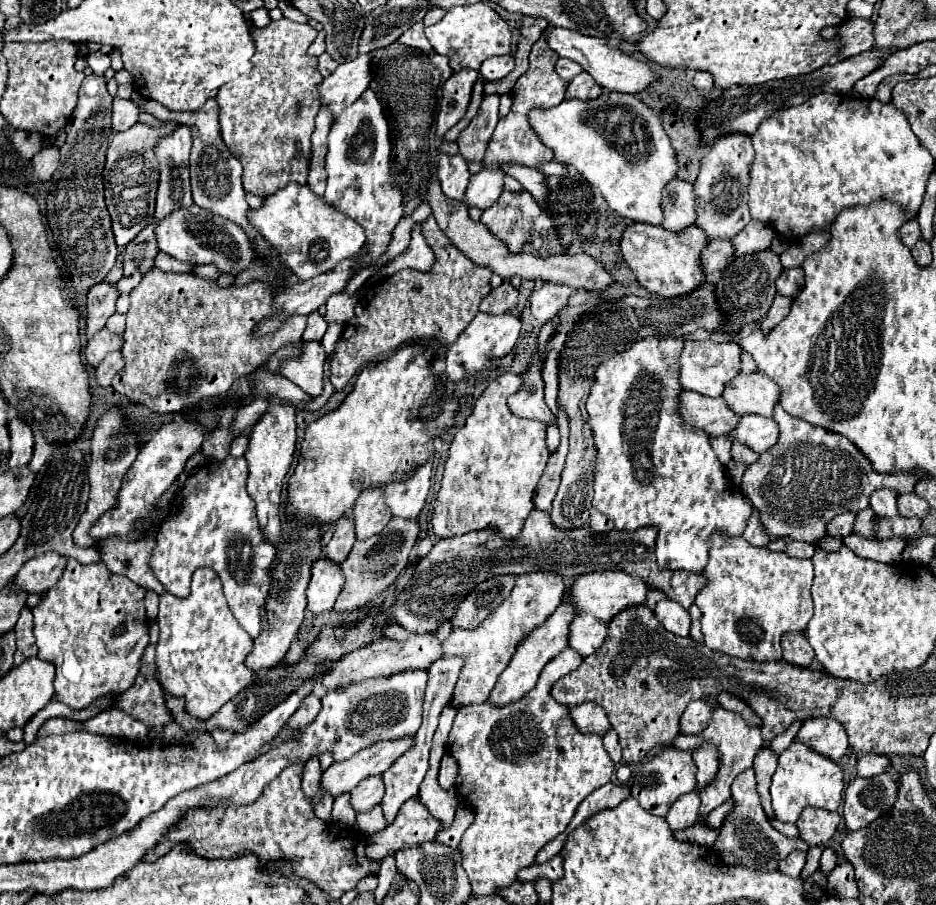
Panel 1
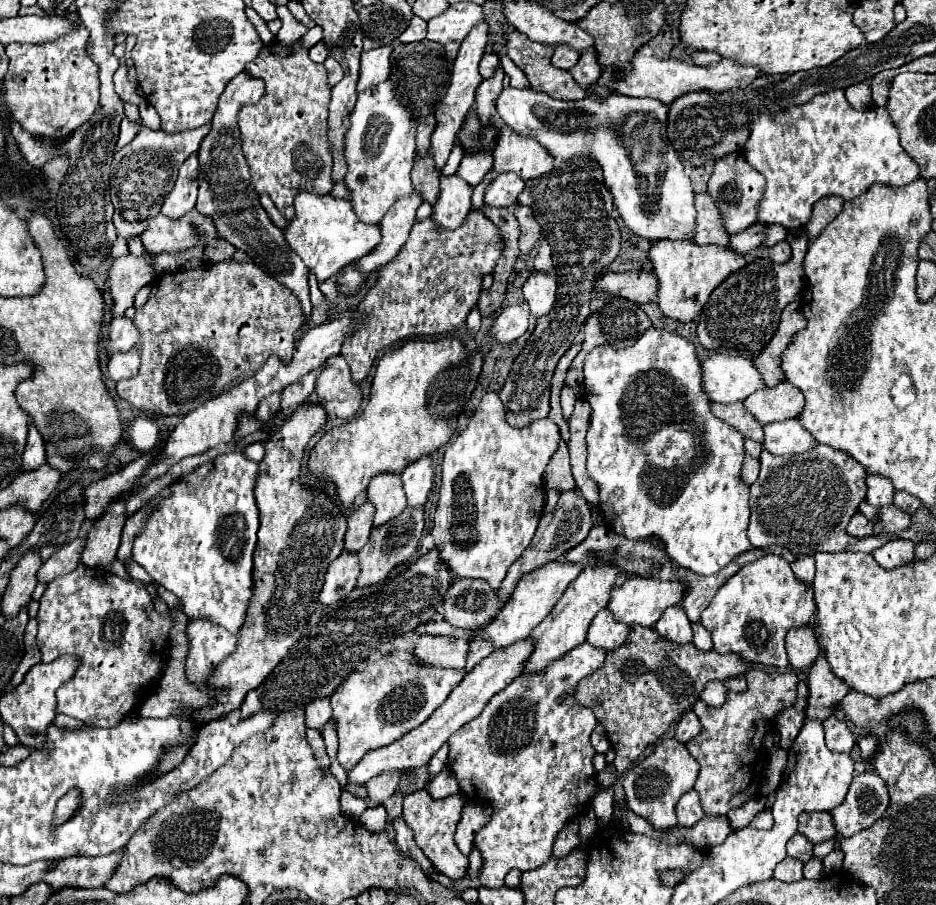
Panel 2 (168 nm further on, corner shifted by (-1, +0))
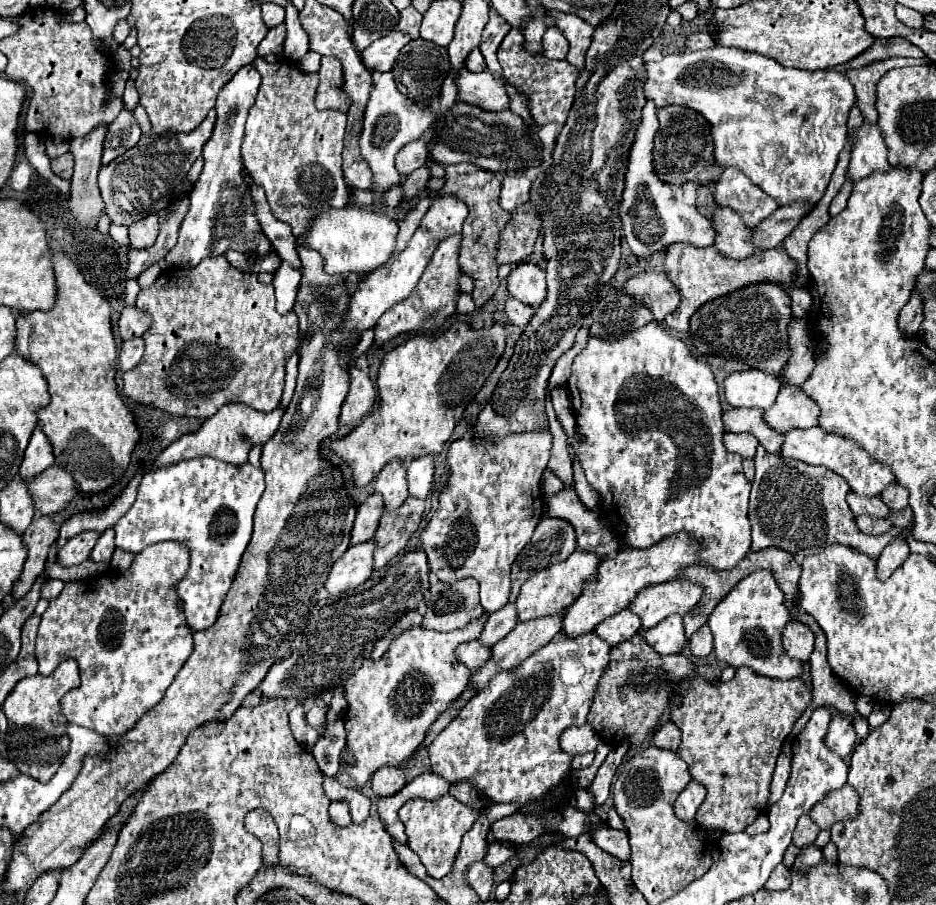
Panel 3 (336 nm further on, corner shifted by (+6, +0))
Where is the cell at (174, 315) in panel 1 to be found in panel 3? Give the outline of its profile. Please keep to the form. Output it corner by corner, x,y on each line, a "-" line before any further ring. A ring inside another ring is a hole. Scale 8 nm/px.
207,257
197,267
165,269
153,285
143,287
139,291
135,305
143,311
149,311
153,323
143,335
143,341
145,341
143,361
135,369
123,373
123,393
129,399
143,403
143,405
149,405
149,407
157,407
157,409
167,411
167,413
177,415
177,417
199,417
199,419
209,419
227,403
245,403
245,405
249,405
257,411
263,411
263,413
273,411
281,403
281,395
283,395
283,387
285,387
285,359
291,355
291,351
297,351
297,347
299,347
299,329
297,329
297,317
293,311
287,315
281,315
275,311
273,285
263,285
257,281
257,275
235,269
233,265
229,265
229,261
225,257

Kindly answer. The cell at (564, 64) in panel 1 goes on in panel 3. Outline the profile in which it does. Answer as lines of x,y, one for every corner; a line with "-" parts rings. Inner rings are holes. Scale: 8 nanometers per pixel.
557,27
547,29
543,43
545,43
545,49
547,49
547,59
565,59
569,43

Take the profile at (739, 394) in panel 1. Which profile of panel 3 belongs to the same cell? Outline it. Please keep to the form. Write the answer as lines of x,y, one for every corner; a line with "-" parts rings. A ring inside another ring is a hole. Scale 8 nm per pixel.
783,385
773,407
765,411
767,425
779,433
789,429
811,429
819,427
819,407
801,387

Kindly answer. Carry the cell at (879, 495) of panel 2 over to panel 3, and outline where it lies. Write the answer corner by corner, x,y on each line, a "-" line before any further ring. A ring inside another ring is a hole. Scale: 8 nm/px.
819,427
805,429
805,431
801,431
801,429
787,431
781,455
791,457
791,459
799,459
799,461
803,461
807,465
823,465
823,467
835,471
859,495
881,495
881,491
889,483
895,481
893,471
887,469
883,463
879,463
875,457
871,457
859,443
855,443
853,439
849,439
845,435
827,433
827,431
819,429

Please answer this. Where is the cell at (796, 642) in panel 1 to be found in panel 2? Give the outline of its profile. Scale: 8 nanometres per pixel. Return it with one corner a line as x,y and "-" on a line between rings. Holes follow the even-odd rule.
808,625
790,629
786,635
786,651
788,651
788,661
794,669
810,667
820,655
820,647
814,637
814,631
810,631

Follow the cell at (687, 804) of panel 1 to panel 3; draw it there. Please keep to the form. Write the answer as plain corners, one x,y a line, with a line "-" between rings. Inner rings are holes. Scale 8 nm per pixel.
689,781
689,785
683,789
683,793
675,801
675,815
683,821
693,821
705,795
707,795
707,791
703,785

